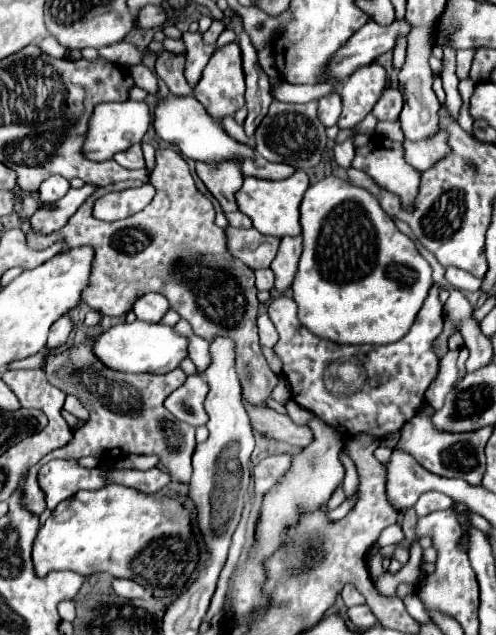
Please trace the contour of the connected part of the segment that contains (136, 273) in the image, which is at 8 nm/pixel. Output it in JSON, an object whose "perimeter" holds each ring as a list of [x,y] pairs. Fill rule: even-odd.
{"perimeter":[[[157,149],[157,165],[149,175],[157,189],[153,201],[139,213],[121,221],[97,221],[91,215],[93,201],[107,191],[135,187],[137,181],[123,181],[109,187],[99,187],[67,221],[61,231],[51,235],[29,233],[27,243],[33,249],[47,249],[63,241],[65,249],[89,245],[95,251],[91,263],[89,285],[81,293],[81,301],[103,315],[119,317],[131,311],[135,295],[159,293],[167,297],[173,311],[187,319],[193,331],[203,339],[215,335],[231,337],[237,345],[237,375],[243,387],[243,399],[263,405],[271,395],[279,377],[267,367],[257,335],[257,287],[255,275],[245,263],[239,263],[229,249],[227,237],[215,225],[215,209],[211,201],[199,193],[191,177],[187,161],[173,149]]]}

